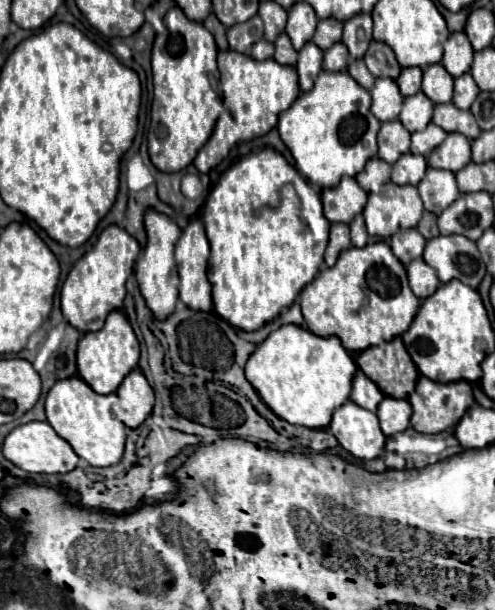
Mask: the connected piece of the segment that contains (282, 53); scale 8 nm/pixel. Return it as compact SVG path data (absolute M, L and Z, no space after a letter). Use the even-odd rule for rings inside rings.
M285 32L279 34L279 38L275 40L275 56L273 58L279 64L287 64L287 66L295 66L295 62L297 62L297 50L293 48L293 44Z

